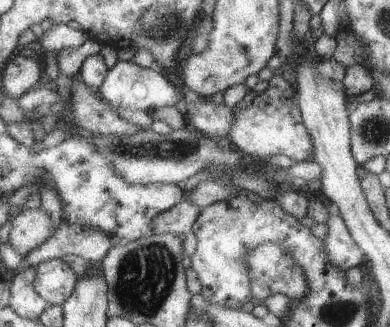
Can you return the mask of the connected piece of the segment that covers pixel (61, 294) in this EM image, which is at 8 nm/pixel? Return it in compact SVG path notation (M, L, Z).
M64 259L44 262L37 270L36 288L51 305L65 305L80 284L81 277Z

